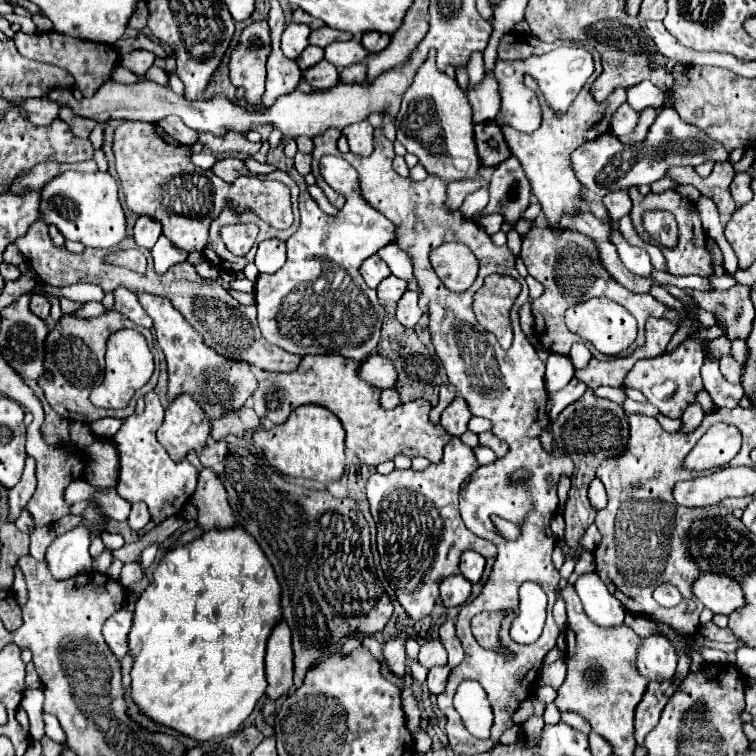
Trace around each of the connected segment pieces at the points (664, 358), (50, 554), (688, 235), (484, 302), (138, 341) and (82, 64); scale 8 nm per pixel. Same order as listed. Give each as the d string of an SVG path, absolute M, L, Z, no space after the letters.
M688 338L674 352L662 354L648 360L638 360L636 366L624 380L624 386L640 390L650 404L654 404L664 416L680 418L686 410L686 404L696 404L696 394L704 388L700 378L700 368L704 362L702 344L696 338Z
M92 508L84 512L84 518L86 522L82 526L56 536L46 552L48 570L56 580L68 580L72 576L86 574L88 570L92 570L92 556L88 552L90 526L102 530L104 520Z
M630 188L630 198L634 202L632 206L632 222L634 222L634 228L638 232L644 230L642 226L642 214L646 210L668 210L676 216L676 222L678 222L678 228L680 228L680 242L674 250L668 250L666 246L660 246L664 256L666 256L666 272L672 274L672 276L686 276L686 274L714 274L714 262L712 262L712 256L706 248L706 232L700 224L700 214L696 212L696 208L692 208L690 200L686 200L684 196L680 196L678 192L674 190L666 190L662 194L648 194L648 196L642 196L638 192L638 188Z
M492 274L484 278L482 288L474 294L474 314L488 332L492 332L498 344L508 350L512 344L512 328L508 322L508 312L512 302L520 292L520 284L510 276Z
M122 328L112 338L108 338L108 350L106 350L106 376L100 386L92 390L90 402L100 408L126 408L130 398L134 396L136 390L140 390L152 376L154 362L152 362L152 352L146 344L146 338L136 332Z
M18 32L14 42L16 42L18 52L24 58L52 64L52 66L60 66L60 68L72 72L72 76L76 78L76 88L86 98L92 96L106 80L110 80L110 70L118 64L118 52L112 46L86 42L86 40L78 40L78 38L68 38L68 36L56 34L56 32L44 32L44 34L32 34L32 36Z

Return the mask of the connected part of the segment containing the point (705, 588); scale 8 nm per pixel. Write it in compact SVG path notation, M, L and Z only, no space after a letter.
M700 574L692 590L696 590L696 598L700 598L700 602L714 614L732 614L746 606L744 592L734 578Z

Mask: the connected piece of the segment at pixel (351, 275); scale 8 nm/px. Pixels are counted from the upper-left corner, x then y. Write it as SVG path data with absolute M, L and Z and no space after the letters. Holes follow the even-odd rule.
M322 156L320 174L346 196L346 204L338 216L328 216L308 192L300 192L300 228L286 242L288 260L276 274L258 276L254 288L258 324L268 342L296 356L340 354L362 362L378 346L384 308L376 292L356 292L356 276L368 256L396 240L396 226L360 198L358 174L344 158ZM322 268L324 284L316 284Z

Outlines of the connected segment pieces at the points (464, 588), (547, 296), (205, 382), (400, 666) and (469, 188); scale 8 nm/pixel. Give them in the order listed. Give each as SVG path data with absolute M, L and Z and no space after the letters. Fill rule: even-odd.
M460 572L454 576L448 576L440 584L442 604L444 606L462 606L468 600L470 590L472 590L472 584Z
M532 226L530 232L524 238L520 256L522 256L522 262L526 264L530 276L534 276L544 286L544 294L538 300L532 302L532 314L534 314L536 334L538 334L542 346L548 352L568 354L570 346L574 342L582 342L580 336L572 334L566 328L564 312L570 306L574 306L578 302L584 302L586 298L592 298L592 296L606 296L606 298L612 298L614 302L620 302L638 320L638 346L644 344L644 324L646 324L648 316L676 320L678 324L682 322L680 312L666 308L664 304L660 304L650 294L636 294L636 292L626 290L606 270L600 270L600 254L598 254L596 242L590 236L586 236L578 230L554 232L552 228ZM538 320L540 320L540 332L538 332Z
M138 294L140 304L148 312L148 316L154 320L156 340L158 346L164 350L166 362L168 362L168 398L174 400L176 396L190 392L196 402L204 408L210 420L218 418L220 414L226 414L228 410L240 408L256 390L256 378L250 372L248 364L240 362L228 362L226 358L220 358L214 350L204 346L204 340L188 326L188 322L178 314L178 310L170 304L168 298L156 296L156 294Z
M402 640L386 642L384 644L384 660L394 674L404 676L404 670L407 670L408 664L408 657L404 652L404 642Z
M478 174L476 178L464 178L464 180L456 180L448 184L448 206L452 206L452 210L458 210L464 202L464 198L480 188L486 188L490 184L490 178Z

